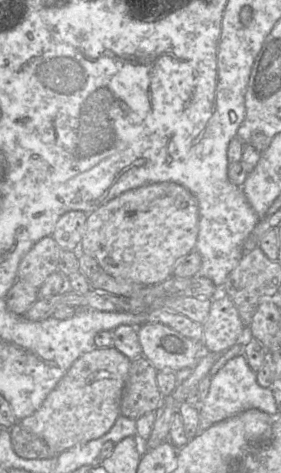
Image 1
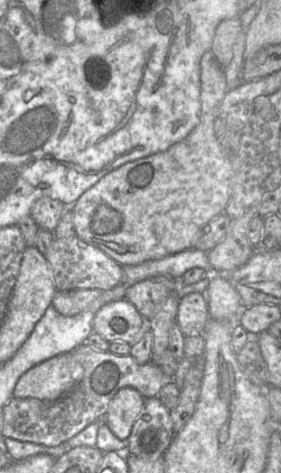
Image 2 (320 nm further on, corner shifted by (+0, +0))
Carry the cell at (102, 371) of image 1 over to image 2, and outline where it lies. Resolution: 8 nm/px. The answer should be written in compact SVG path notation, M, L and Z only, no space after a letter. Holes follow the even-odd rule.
M73 352L46 360L26 371L14 387L14 397L54 401L68 393L83 377L84 369Z

